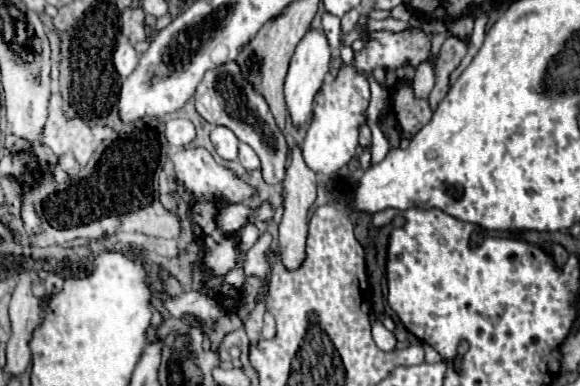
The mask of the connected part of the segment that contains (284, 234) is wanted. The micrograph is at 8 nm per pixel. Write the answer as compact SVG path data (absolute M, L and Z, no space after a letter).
M295 148L291 150L291 164L287 168L285 180L283 180L283 196L285 196L285 214L283 220L279 224L279 248L281 248L281 264L287 270L297 270L303 262L305 262L305 254L307 254L307 236L309 236L309 208L315 202L315 182L317 176L313 170L307 168L307 164L303 162L301 150Z

